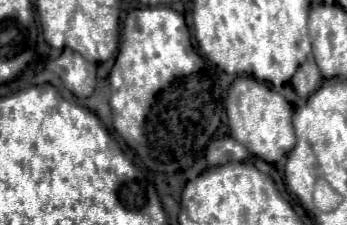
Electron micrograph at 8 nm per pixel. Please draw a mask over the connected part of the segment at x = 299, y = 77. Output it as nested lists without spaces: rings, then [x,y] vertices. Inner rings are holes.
[[[308,57],[308,59],[298,67],[296,75],[292,77],[292,87],[294,87],[294,91],[296,91],[302,99],[306,99],[312,91],[318,89],[318,85],[320,85],[320,69],[318,69],[318,65],[314,63],[314,59]]]

